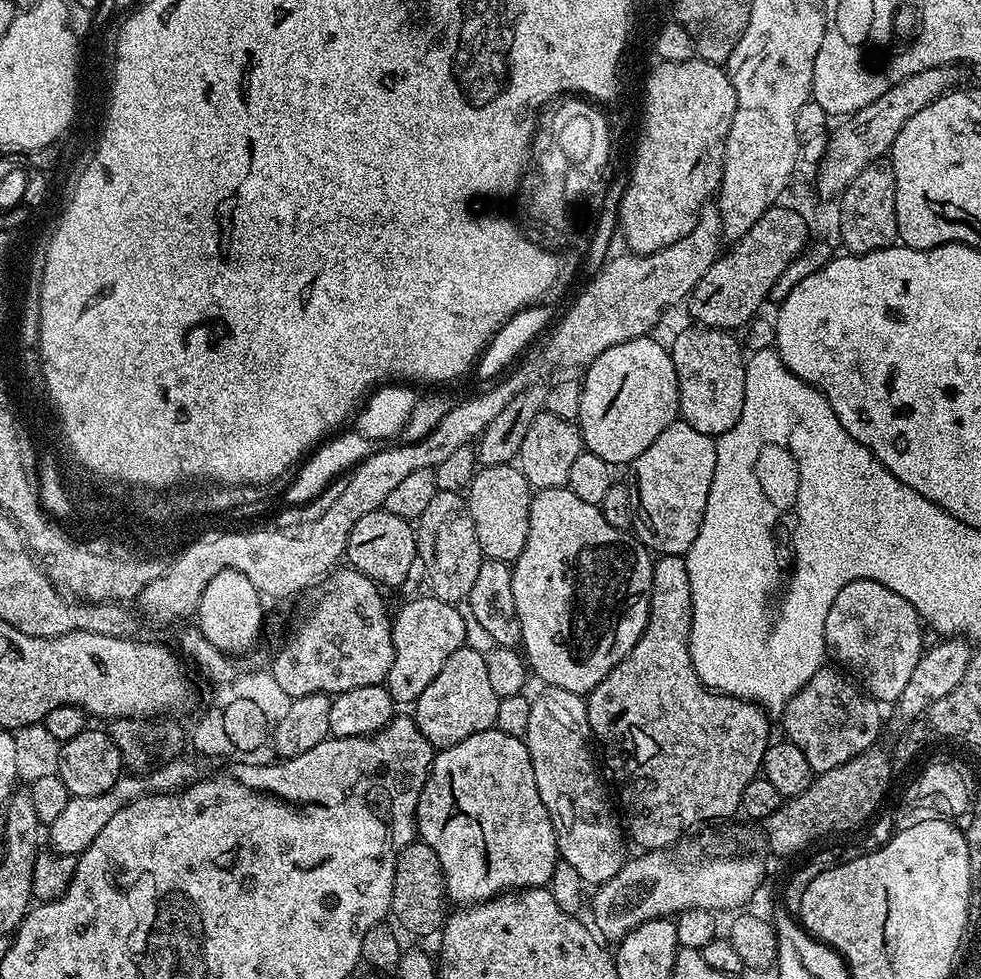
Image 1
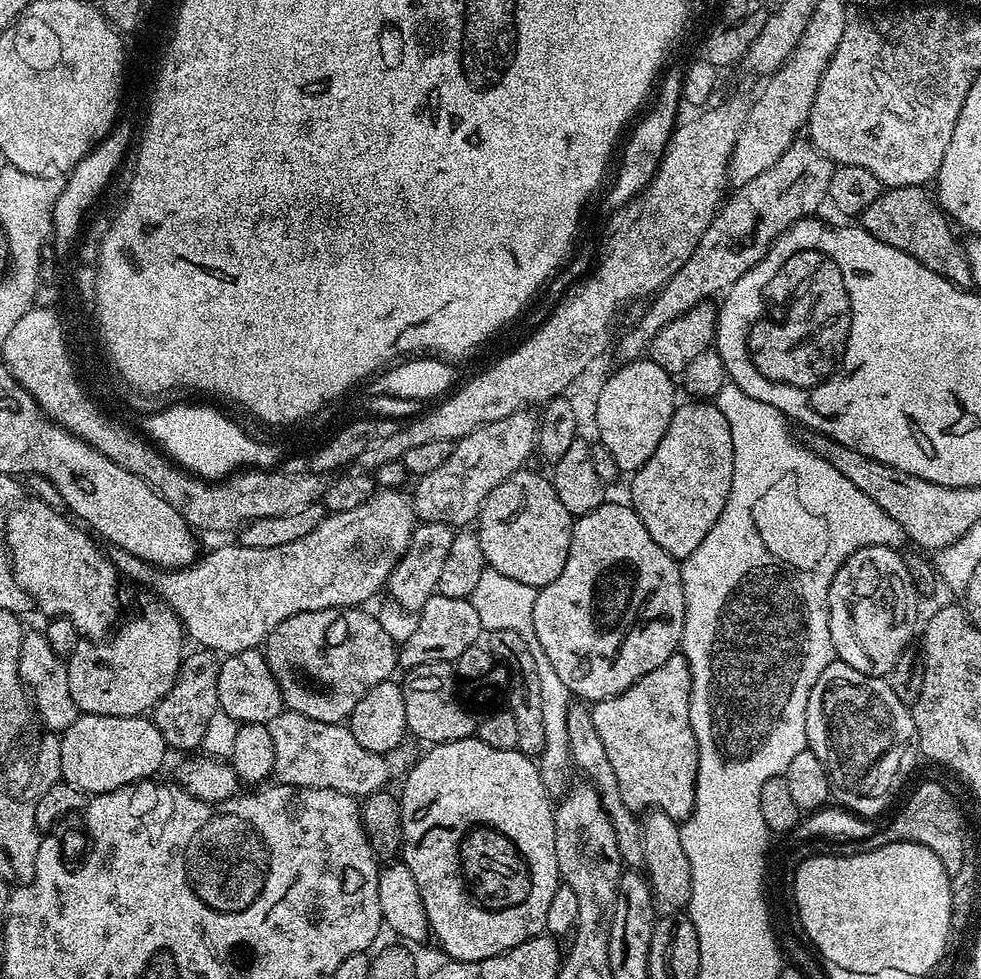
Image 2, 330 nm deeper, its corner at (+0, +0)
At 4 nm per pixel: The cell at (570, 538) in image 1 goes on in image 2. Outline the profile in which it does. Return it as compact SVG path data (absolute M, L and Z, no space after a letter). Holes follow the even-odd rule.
M605 502L599 504L594 510L590 510L590 514L575 517L566 566L562 570L562 574L558 574L558 578L554 578L554 582L550 582L537 591L533 616L535 643L546 652L555 672L562 678L563 685L571 692L571 695L576 698L581 696L582 699L588 700L584 702L595 702L622 694L630 686L634 686L634 682L638 682L638 678L650 674L650 670L658 670L658 666L662 666L662 662L666 658L677 655L683 629L684 583L680 577L680 564L673 556L666 554L666 550L662 550L662 546L658 546L658 542L654 542L654 538L650 538L650 530L646 530L646 526L642 526L642 518L638 518L635 510L631 506Z

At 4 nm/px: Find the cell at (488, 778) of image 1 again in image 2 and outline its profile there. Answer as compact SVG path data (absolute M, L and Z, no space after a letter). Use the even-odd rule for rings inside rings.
M469 738L458 742L434 744L427 749L424 757L417 759L403 777L404 789L398 792L400 813L402 814L402 834L404 846L402 862L414 874L414 882L418 882L418 894L422 894L422 906L426 906L426 918L431 935L436 936L440 948L448 960L465 960L474 962L482 958L494 958L530 938L541 935L546 929L546 914L550 911L550 902L562 881L558 870L558 854L554 854L554 800L548 796L539 777L537 761L525 756L519 750L494 750L494 746L486 746L486 742Z

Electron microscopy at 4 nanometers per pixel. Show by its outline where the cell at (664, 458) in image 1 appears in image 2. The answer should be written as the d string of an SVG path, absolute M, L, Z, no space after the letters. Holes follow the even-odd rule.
M716 402L692 403L696 404L681 403L677 407L670 418L670 426L666 426L666 434L662 434L662 442L658 442L658 450L654 450L648 461L630 476L633 490L631 508L638 518L642 518L642 526L650 530L650 538L654 538L654 542L658 542L658 546L662 546L662 550L666 550L666 554L673 556L677 562L694 554L702 538L710 534L710 526L718 522L726 506L734 474L733 421L728 421L727 414L714 404Z

